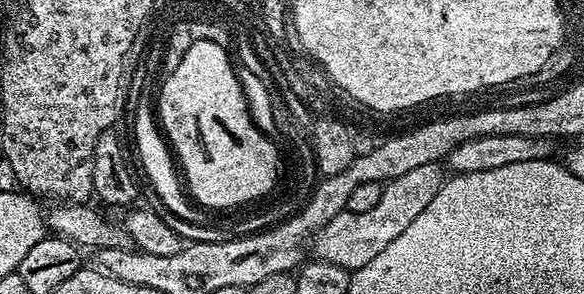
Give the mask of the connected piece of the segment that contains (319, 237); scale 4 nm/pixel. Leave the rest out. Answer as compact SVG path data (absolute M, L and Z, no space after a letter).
M441 162L420 165L403 176L396 176L382 185L379 204L375 204L371 212L344 209L318 230L311 242L312 253L350 272L363 268L363 264L371 264L371 260L375 260L375 256L379 256L379 252L383 252L383 248L387 248L387 244L391 244L395 236L401 235L415 221L415 216L419 216L419 212L423 212L423 208L435 200L437 190L446 178Z

